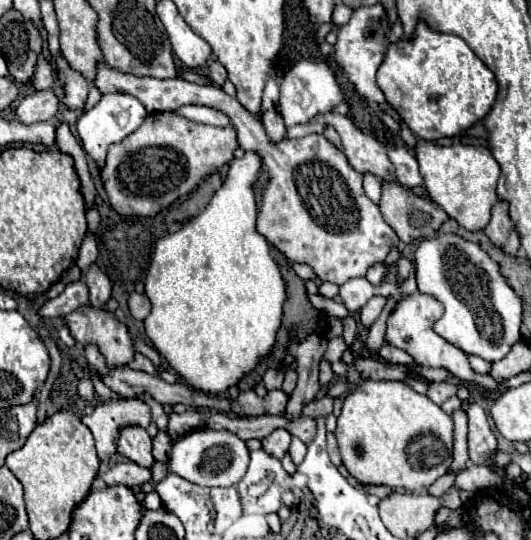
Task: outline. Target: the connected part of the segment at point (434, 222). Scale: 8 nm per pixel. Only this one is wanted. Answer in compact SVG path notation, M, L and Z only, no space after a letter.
M381 181L381 187L383 187L383 195L381 195L381 201L379 201L381 215L383 215L385 223L395 229L395 233L399 235L399 239L403 243L413 243L417 239L431 237L439 231L439 227L445 221L449 221L449 215L437 203L415 195L411 189L403 187L399 181Z

